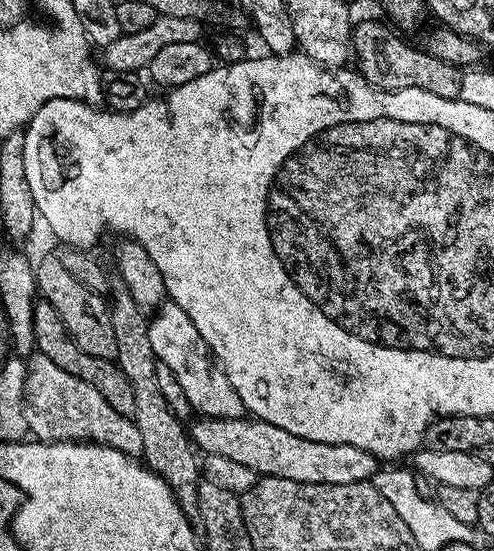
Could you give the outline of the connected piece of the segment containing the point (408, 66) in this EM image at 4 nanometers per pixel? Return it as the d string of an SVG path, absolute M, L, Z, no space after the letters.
M362 21L353 26L350 34L352 57L355 62L358 60L356 69L363 79L375 89L419 89L440 95L440 99L459 100L463 70L452 63L444 63L444 59L436 59L425 48L409 45L393 33L395 30L389 24L386 25L378 21Z

